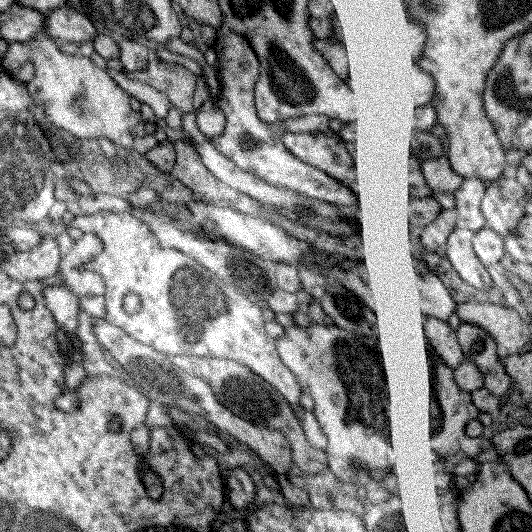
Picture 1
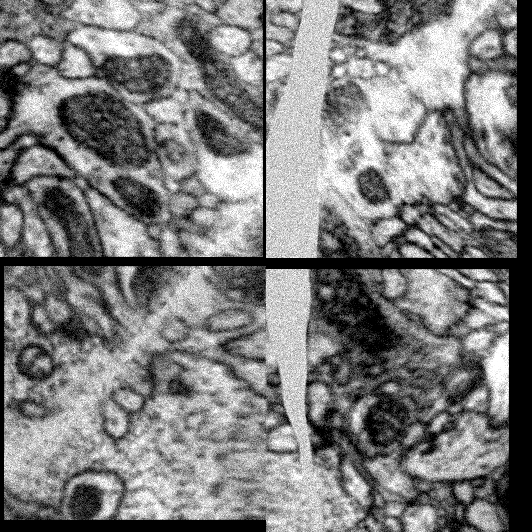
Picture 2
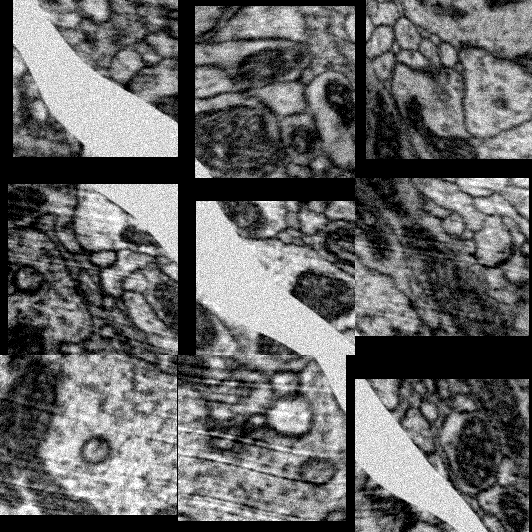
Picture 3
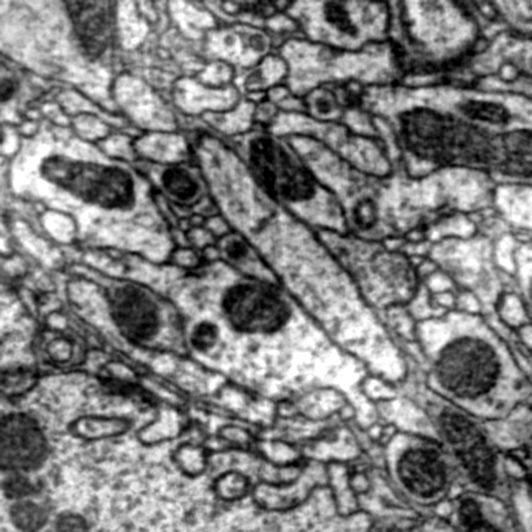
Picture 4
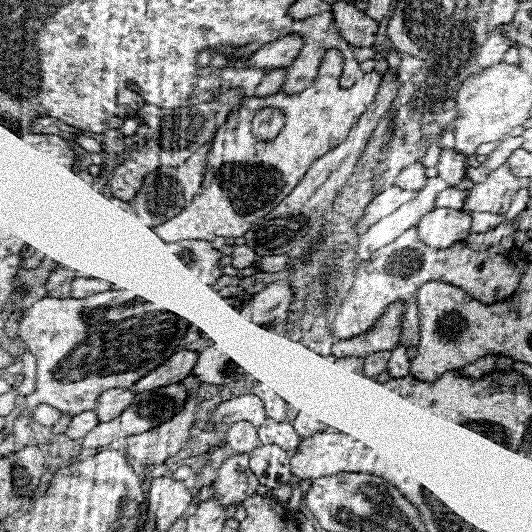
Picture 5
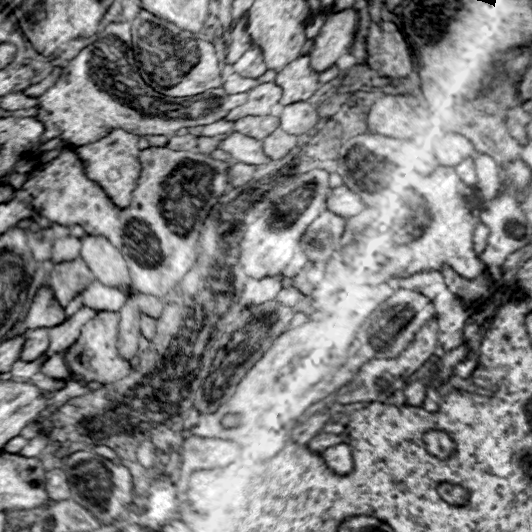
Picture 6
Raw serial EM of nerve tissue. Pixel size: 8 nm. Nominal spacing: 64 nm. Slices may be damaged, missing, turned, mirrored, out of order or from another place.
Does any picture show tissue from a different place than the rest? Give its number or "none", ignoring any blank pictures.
none

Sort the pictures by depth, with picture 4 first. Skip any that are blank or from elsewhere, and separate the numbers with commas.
4, 1, 5, 3, 6, 2

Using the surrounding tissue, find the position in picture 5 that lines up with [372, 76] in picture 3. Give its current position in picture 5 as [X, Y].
[306, 326]

